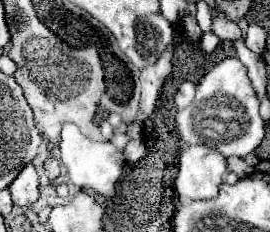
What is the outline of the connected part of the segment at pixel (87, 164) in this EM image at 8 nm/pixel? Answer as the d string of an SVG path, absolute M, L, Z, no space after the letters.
M66 123L62 127L62 139L60 139L60 157L62 157L62 163L68 171L68 177L70 181L80 187L80 189L90 189L98 195L102 195L104 199L110 199L110 201L118 201L116 199L116 181L120 179L122 175L122 167L124 167L124 155L122 151L118 151L112 143L102 143L102 141L92 141L88 137L84 137L80 133L80 129L72 123Z

